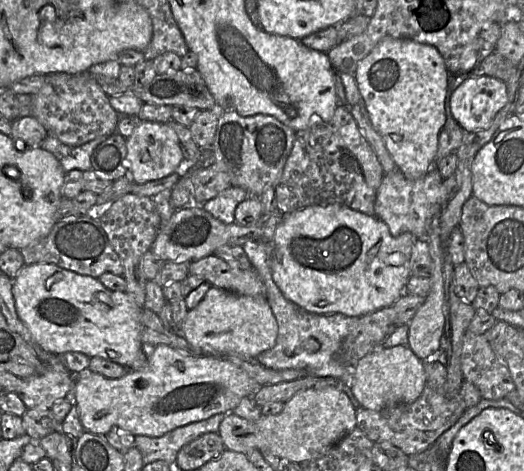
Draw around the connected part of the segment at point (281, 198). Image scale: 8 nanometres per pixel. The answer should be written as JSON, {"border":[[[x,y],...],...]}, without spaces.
{"border":[[[339,105],[328,123],[296,132],[293,148],[275,187],[276,209],[282,214],[290,214],[310,206],[340,204],[373,216],[377,190],[384,175],[377,156],[360,133],[349,108]]]}

